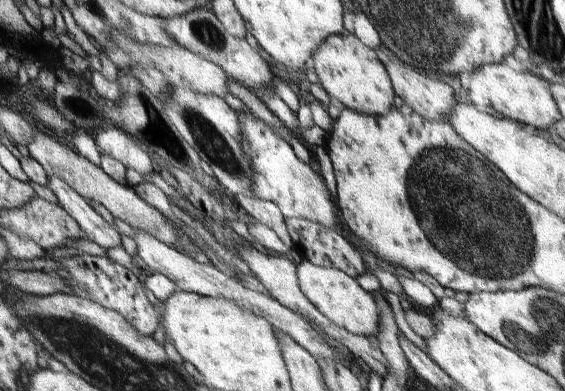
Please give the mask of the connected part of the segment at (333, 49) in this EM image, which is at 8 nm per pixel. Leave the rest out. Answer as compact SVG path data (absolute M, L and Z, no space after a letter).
M348 32L342 36L324 38L312 52L312 68L318 76L318 84L326 90L332 104L340 108L368 116L382 116L394 104L394 90L384 64L372 48L364 46L358 38L354 38Z

